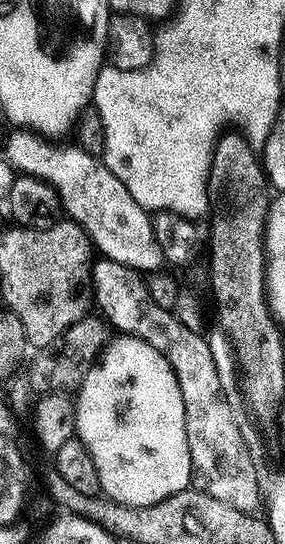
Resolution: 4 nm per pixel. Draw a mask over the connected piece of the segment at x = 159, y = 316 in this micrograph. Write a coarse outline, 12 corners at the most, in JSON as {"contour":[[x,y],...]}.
{"contour":[[94,260],[100,316],[171,363],[193,481],[260,502],[245,429],[208,340],[149,297],[146,278]]}

